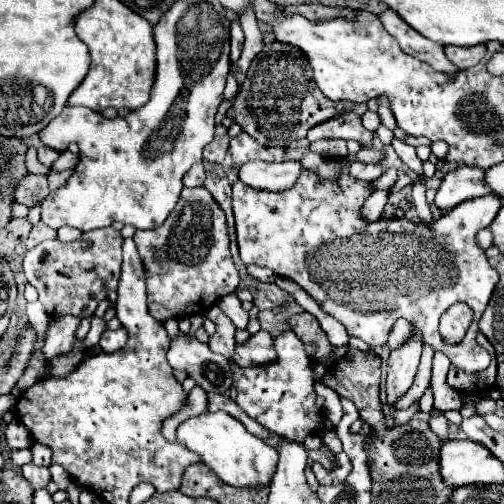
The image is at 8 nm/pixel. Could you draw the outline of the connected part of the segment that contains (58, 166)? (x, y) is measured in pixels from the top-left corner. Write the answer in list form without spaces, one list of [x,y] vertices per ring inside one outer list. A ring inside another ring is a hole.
[[[62,152],[60,154],[60,158],[50,166],[50,170],[54,170],[54,172],[62,172],[62,170],[73,170],[78,164],[79,156],[76,154],[72,154],[72,152]]]

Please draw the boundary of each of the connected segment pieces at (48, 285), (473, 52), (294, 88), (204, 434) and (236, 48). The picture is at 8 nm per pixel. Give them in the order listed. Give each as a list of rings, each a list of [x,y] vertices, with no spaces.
[[[112,226],[84,232],[74,242],[44,240],[24,254],[24,274],[28,282],[38,290],[38,300],[44,304],[48,316],[52,318],[66,314],[80,318],[92,316],[98,302],[104,300],[108,292],[118,288],[120,264],[122,238],[120,232]]]
[[[478,44],[478,46],[470,46],[470,48],[460,48],[460,46],[444,46],[444,54],[448,56],[448,60],[452,60],[452,64],[456,64],[460,70],[476,66],[480,62],[480,58],[484,56],[486,46]]]
[[[276,40],[272,44],[266,44],[264,50],[252,60],[246,78],[240,86],[240,92],[236,94],[232,108],[226,116],[240,124],[242,130],[248,132],[262,146],[284,148],[294,140],[306,138],[306,132],[312,126],[330,120],[346,110],[352,110],[362,116],[368,108],[366,104],[352,102],[332,104],[332,100],[328,100],[320,92],[320,88],[316,88],[316,82],[312,80],[312,68],[308,68],[304,52],[292,48],[290,44],[278,44]]]
[[[204,412],[200,416],[188,418],[178,426],[176,432],[180,444],[196,452],[200,456],[200,462],[216,472],[216,476],[220,476],[220,480],[224,480],[226,484],[240,488],[264,486],[270,482],[276,470],[276,450],[250,434],[244,424],[240,424],[226,412]]]
[[[238,18],[230,22],[230,44],[232,44],[232,52],[230,52],[230,60],[236,62],[240,58],[242,52],[242,42],[244,42],[244,32],[240,28]]]

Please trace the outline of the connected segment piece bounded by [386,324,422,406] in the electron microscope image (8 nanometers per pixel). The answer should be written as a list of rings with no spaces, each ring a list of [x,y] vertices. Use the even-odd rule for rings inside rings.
[[[412,324],[412,336],[402,346],[394,348],[388,358],[388,404],[392,406],[412,386],[422,350],[420,330]]]

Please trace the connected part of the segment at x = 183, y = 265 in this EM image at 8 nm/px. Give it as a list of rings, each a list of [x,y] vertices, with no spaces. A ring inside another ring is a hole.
[[[184,188],[172,216],[154,230],[136,230],[134,242],[148,282],[148,312],[164,322],[176,316],[206,314],[224,294],[232,294],[240,276],[230,256],[224,210],[204,188]],[[158,256],[160,260],[154,260]]]

